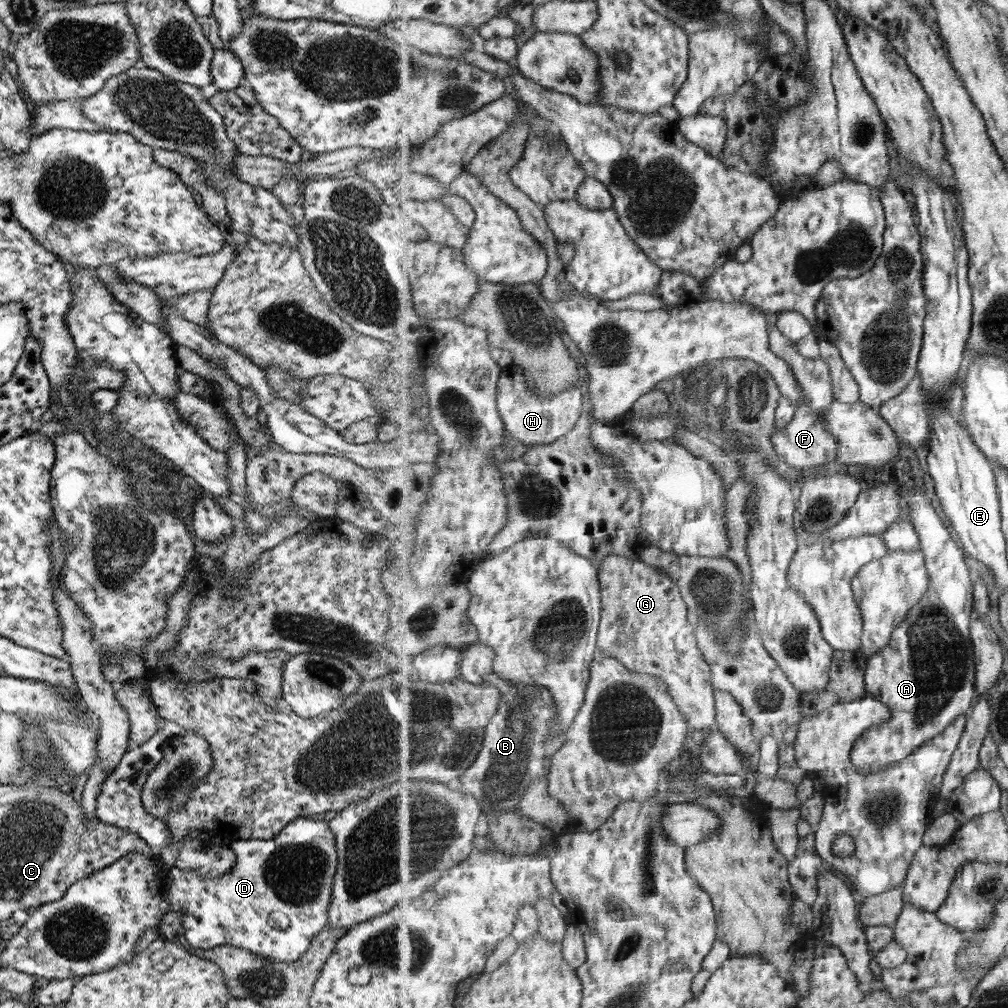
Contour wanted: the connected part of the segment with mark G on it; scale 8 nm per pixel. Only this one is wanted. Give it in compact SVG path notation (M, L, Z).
M611 555L600 566L603 586L598 648L633 672L654 674L667 686L686 721L695 729L715 730L716 696L711 665L699 648L695 622L678 582L639 559Z

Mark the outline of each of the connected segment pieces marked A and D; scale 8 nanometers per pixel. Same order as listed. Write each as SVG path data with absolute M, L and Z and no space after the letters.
M913 486L913 488L907 490L907 502L909 507L909 517L911 517L911 522L913 522L919 538L921 538L920 545L922 551L926 554L926 567L930 571L930 590L927 591L925 597L922 598L922 601L917 606L915 606L910 615L907 617L907 620L904 620L894 630L890 644L887 645L881 653L874 654L871 658L867 659L867 693L871 694L877 700L884 702L891 709L892 717L889 722L884 722L883 724L877 724L876 726L871 727L871 729L863 733L863 735L861 735L861 737L859 737L853 745L853 748L850 752L850 759L853 762L853 766L855 766L855 768L864 775L875 772L879 773L890 763L899 762L911 756L915 749L921 748L921 746L927 744L927 742L933 740L933 738L938 737L940 733L942 733L949 725L957 721L959 717L962 717L964 714L969 714L973 708L974 700L976 698L976 656L974 651L974 642L972 641L970 635L970 624L972 623L974 608L973 592L975 592L975 582L971 580L971 576L969 576L969 570L972 562L965 559L966 550L962 547L962 545L957 544L957 542L951 538L951 532L949 532L949 528L943 524L941 516L937 514L935 506L931 504L931 498L929 498L927 494L923 493L923 488L917 490L917 488Z
M297 817L295 820L288 822L273 838L270 839L243 839L240 841L231 841L229 843L231 850L236 854L235 862L232 867L221 876L215 878L205 878L194 870L179 870L177 867L170 866L167 871L165 901L168 902L169 911L181 911L181 928L184 934L184 941L192 948L206 950L219 945L234 946L237 949L247 950L249 953L259 958L265 958L269 962L287 963L297 960L307 952L311 945L311 940L315 938L323 927L327 926L327 909L331 900L332 878L336 871L336 850L334 838L328 823L307 819L306 817Z

